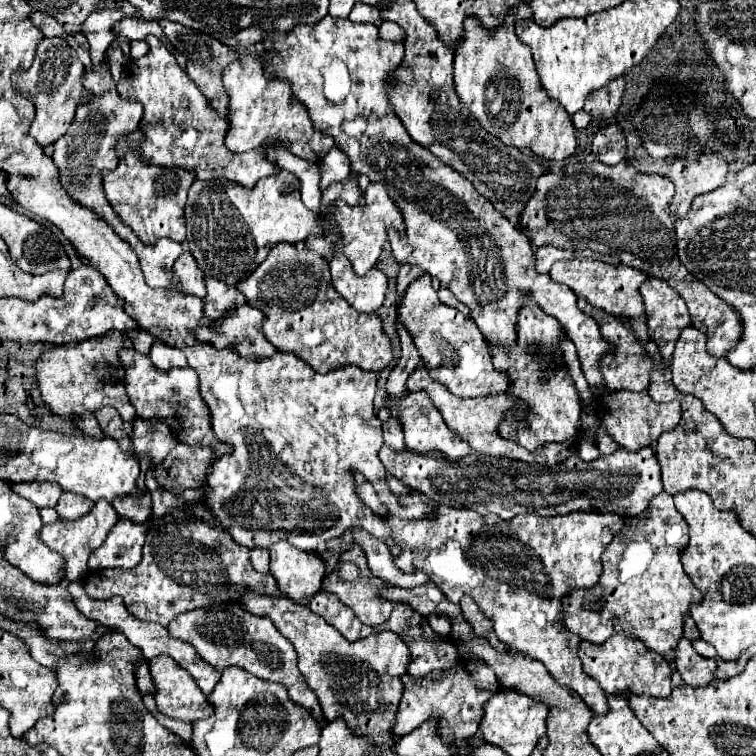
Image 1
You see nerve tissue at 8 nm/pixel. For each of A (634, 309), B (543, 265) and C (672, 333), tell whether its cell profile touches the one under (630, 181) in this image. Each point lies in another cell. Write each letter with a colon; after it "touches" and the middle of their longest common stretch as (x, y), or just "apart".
A: touches (636, 268)
B: touches (550, 245)
C: touches (676, 293)

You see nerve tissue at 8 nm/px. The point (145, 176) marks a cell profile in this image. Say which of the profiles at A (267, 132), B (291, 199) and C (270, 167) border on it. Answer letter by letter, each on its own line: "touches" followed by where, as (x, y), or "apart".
A: apart
B: touches (184, 211)
C: touches (159, 165)

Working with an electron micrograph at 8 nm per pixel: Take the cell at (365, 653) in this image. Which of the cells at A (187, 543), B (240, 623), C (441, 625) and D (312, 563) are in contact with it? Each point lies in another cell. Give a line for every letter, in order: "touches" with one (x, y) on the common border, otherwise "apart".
A: touches (258, 593)
B: touches (296, 653)
C: apart
D: touches (292, 600)

